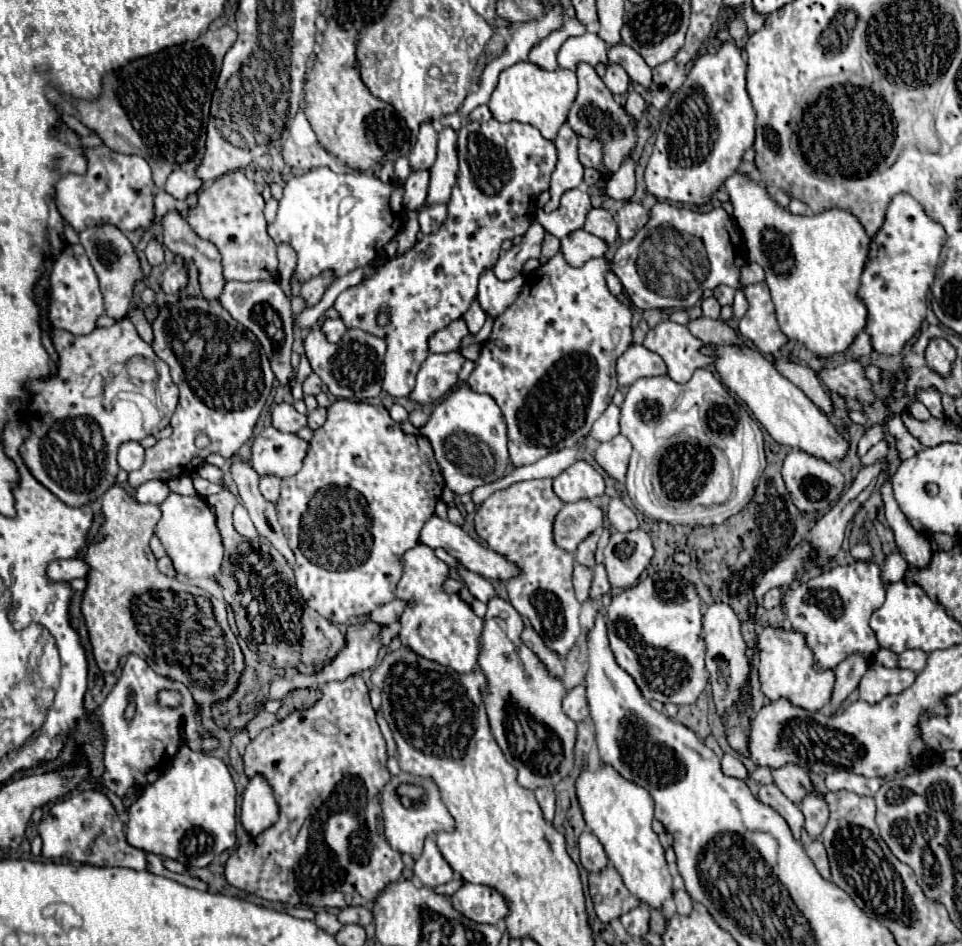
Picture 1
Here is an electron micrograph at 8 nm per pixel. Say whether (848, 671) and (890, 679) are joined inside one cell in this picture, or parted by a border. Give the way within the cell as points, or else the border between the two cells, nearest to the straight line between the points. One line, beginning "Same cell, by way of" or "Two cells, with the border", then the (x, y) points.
Two cells, with the border (858, 690), (860, 681), (863, 679), (863, 676), (867, 673), (870, 663)

